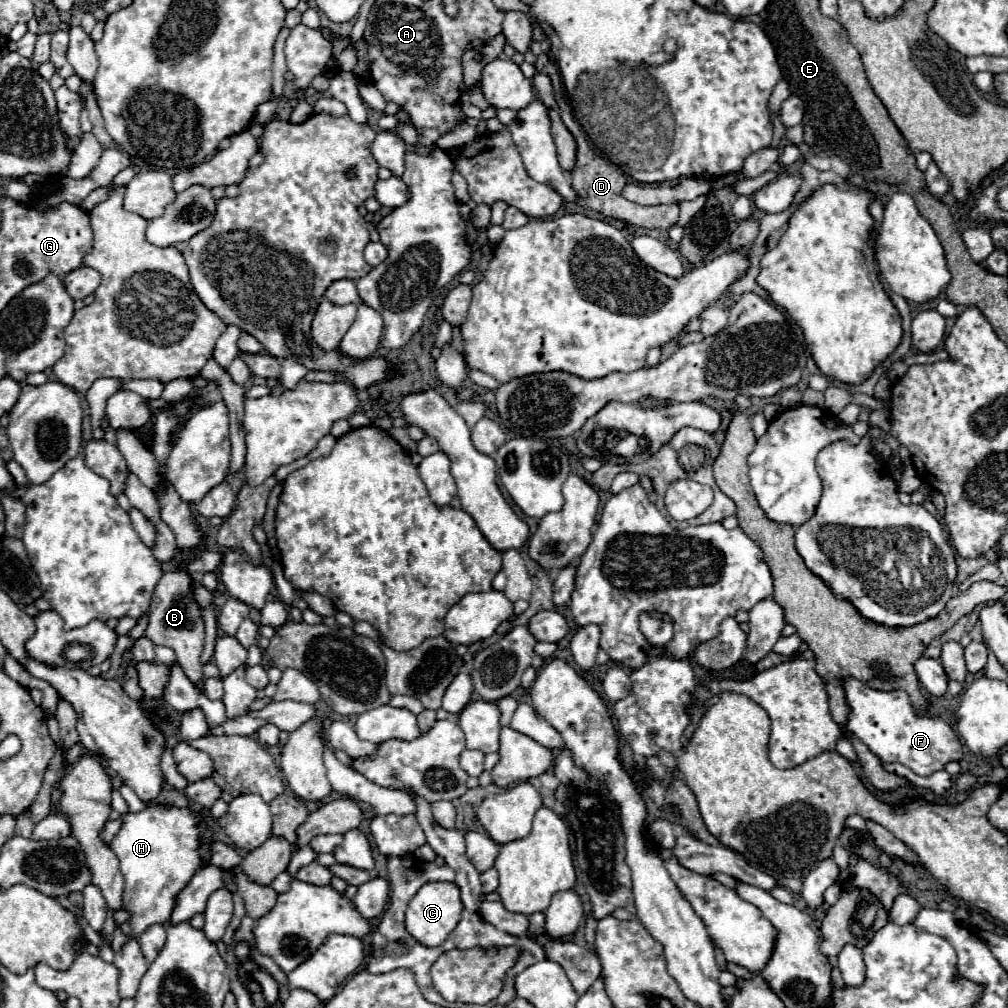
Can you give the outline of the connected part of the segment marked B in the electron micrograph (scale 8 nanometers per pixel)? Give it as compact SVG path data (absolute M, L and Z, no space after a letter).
M174 561L162 563L162 577L154 587L150 607L146 611L148 617L148 627L144 635L152 639L154 645L166 645L176 651L178 663L184 671L184 675L196 685L204 687L204 673L200 667L200 655L204 649L204 615L202 607L194 599L194 577L188 573L188 565L176 567Z

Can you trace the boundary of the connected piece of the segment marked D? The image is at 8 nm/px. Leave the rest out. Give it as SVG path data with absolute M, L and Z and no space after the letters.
M532 49L532 53L538 55L538 61L536 61L536 69L544 75L550 77L552 81L552 89L554 89L554 97L556 97L556 103L560 107L560 115L562 115L562 121L564 125L570 129L570 133L574 135L576 139L576 145L578 145L578 151L576 151L576 165L574 169L570 171L570 179L572 179L572 187L578 191L580 199L584 199L588 203L588 207L592 207L594 211L602 213L604 217L612 217L612 219L620 219L620 221L626 221L626 223L632 223L632 225L638 225L638 227L658 227L658 229L670 229L676 225L678 221L678 203L666 203L666 205L650 205L650 207L642 207L638 203L632 203L628 199L622 197L622 189L626 187L626 177L622 171L618 171L608 159L604 159L600 153L596 153L590 145L588 145L588 139L586 139L586 133L584 129L574 121L572 117L572 111L570 111L570 105L568 105L568 99L566 99L566 91L564 91L564 85L560 81L560 73L556 69L556 65L552 63L552 59L544 53L540 53L540 49Z

